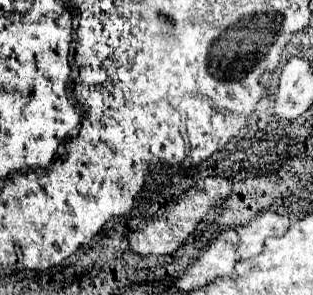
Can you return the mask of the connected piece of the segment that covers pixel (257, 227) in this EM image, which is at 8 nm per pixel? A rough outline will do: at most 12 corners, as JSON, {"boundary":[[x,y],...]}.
{"boundary":[[264,212],[236,229],[246,259],[263,251],[267,237],[281,237],[289,217]]}

